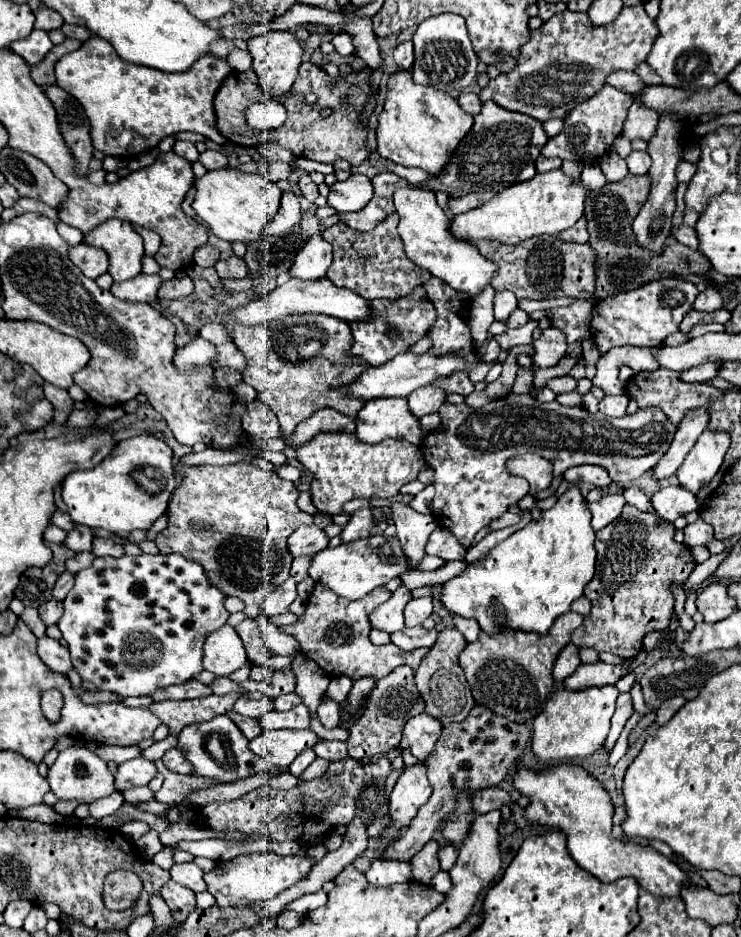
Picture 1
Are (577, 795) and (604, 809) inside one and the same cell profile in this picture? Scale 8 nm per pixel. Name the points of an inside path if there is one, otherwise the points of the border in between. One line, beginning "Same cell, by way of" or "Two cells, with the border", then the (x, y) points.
Same cell, by way of (590, 807)

